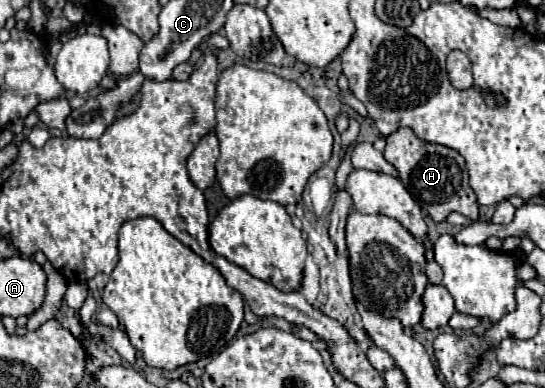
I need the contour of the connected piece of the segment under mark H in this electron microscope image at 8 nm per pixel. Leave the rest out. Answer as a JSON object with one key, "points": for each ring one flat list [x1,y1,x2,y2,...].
{"points":[[399,128,385,140,385,160,395,166,395,170,399,172,399,180,405,184,413,200,427,212,427,216,431,216,435,222,445,222,451,212,465,214,471,222,479,218,477,198,467,184,467,172,461,166,459,152,441,144,423,142,413,134,411,128]]}

